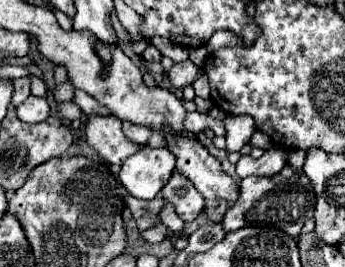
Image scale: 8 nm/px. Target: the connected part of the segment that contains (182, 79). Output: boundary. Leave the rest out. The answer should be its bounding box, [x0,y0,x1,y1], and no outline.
[168,61,200,87]

